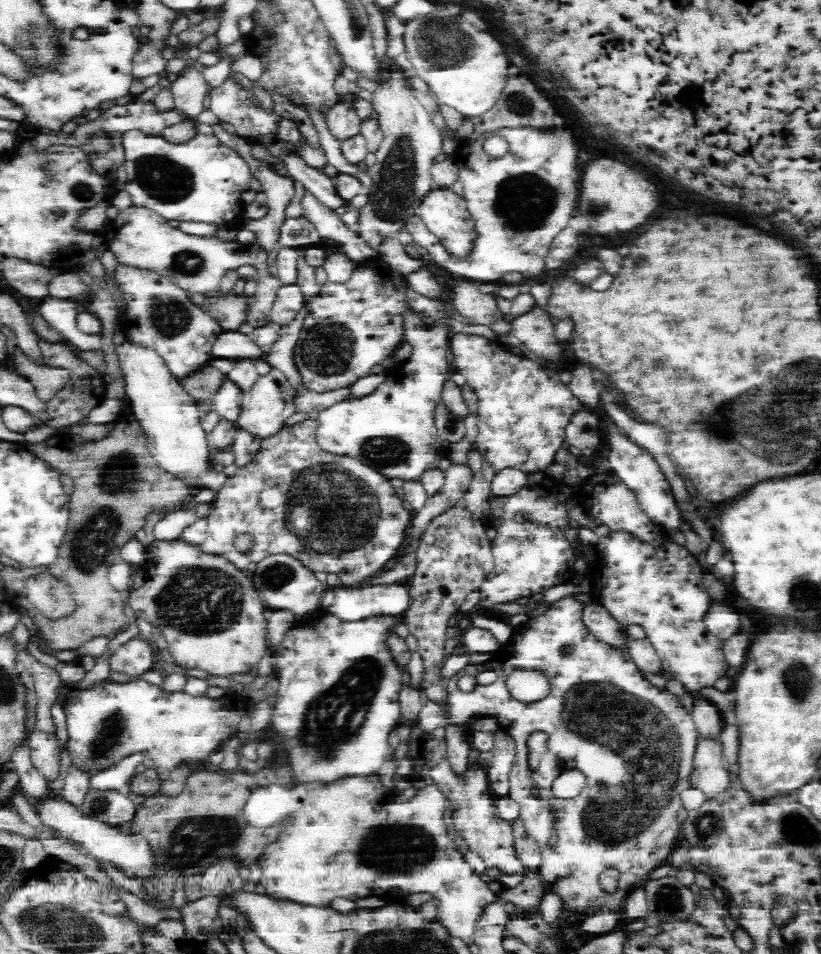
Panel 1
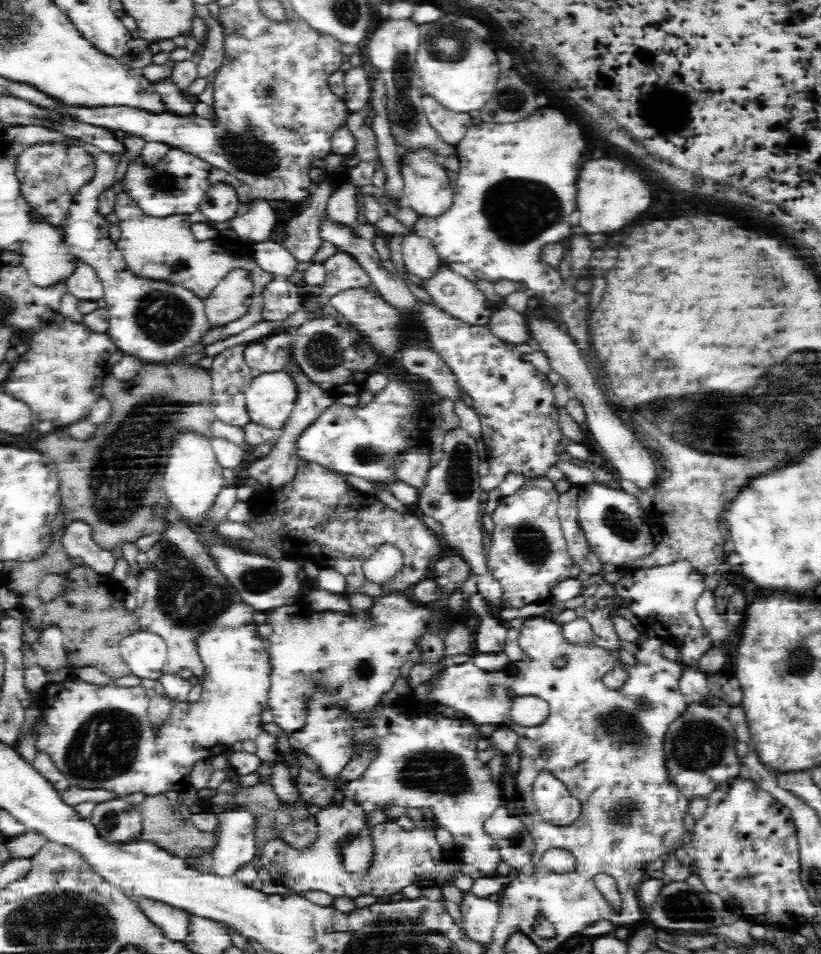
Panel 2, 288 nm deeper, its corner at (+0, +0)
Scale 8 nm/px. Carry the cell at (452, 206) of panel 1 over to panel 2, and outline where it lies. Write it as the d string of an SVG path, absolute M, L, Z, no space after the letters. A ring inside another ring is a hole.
M418 150L416 154L404 156L402 166L402 176L404 176L404 198L402 206L412 208L414 212L420 214L420 218L428 220L440 220L444 212L448 212L454 204L454 192L450 186L450 180L446 176L446 168L440 164L440 156L430 154L428 150Z

